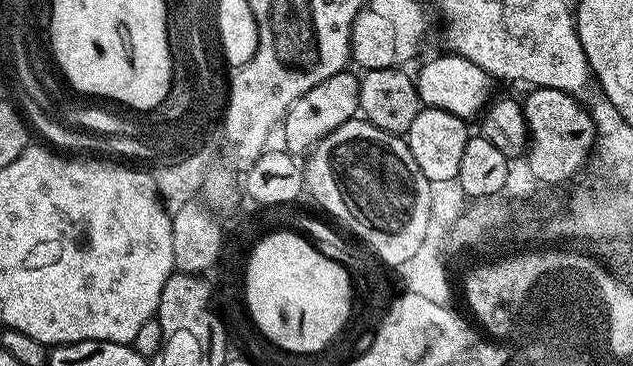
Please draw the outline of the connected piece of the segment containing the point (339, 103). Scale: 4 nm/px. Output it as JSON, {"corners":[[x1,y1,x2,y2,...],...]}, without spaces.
{"corners":[[351,71,329,75,329,79,305,91,305,95,301,95,301,99,297,99,287,110,287,116,281,122,282,144,292,155,306,155,318,141,337,131,341,123,352,120,359,112,359,77]]}

